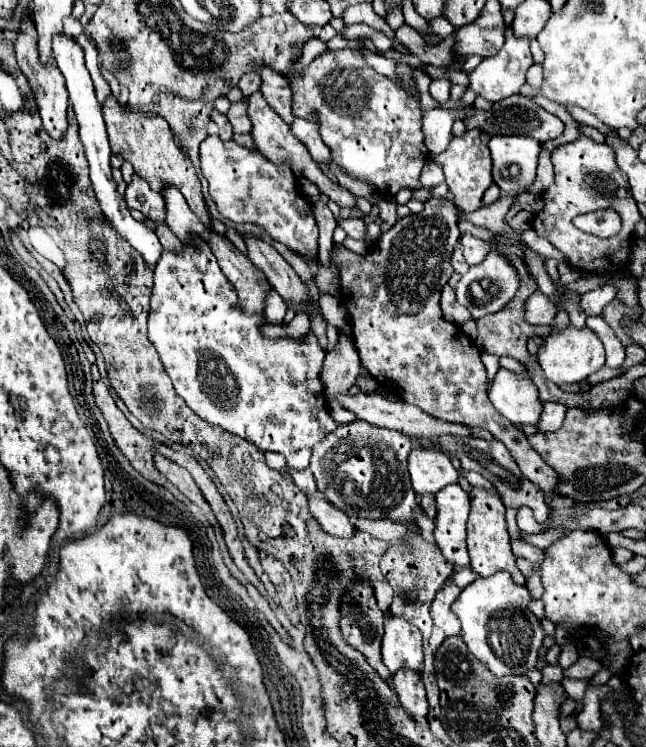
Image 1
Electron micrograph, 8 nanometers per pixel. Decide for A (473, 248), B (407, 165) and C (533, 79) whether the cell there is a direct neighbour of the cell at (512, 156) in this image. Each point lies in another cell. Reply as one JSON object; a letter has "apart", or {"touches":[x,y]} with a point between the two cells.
{"A":"apart","B":"apart","C":"apart"}

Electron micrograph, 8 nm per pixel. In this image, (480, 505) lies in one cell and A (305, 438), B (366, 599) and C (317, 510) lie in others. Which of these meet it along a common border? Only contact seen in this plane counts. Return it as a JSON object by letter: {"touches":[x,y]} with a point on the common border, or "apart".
{"A":"apart","B":"apart","C":"apart"}

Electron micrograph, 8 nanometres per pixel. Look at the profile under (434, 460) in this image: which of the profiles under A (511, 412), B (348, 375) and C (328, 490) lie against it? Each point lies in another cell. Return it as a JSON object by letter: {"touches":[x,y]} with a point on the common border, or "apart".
{"A":"apart","B":"apart","C":{"touches":[408,472]}}

